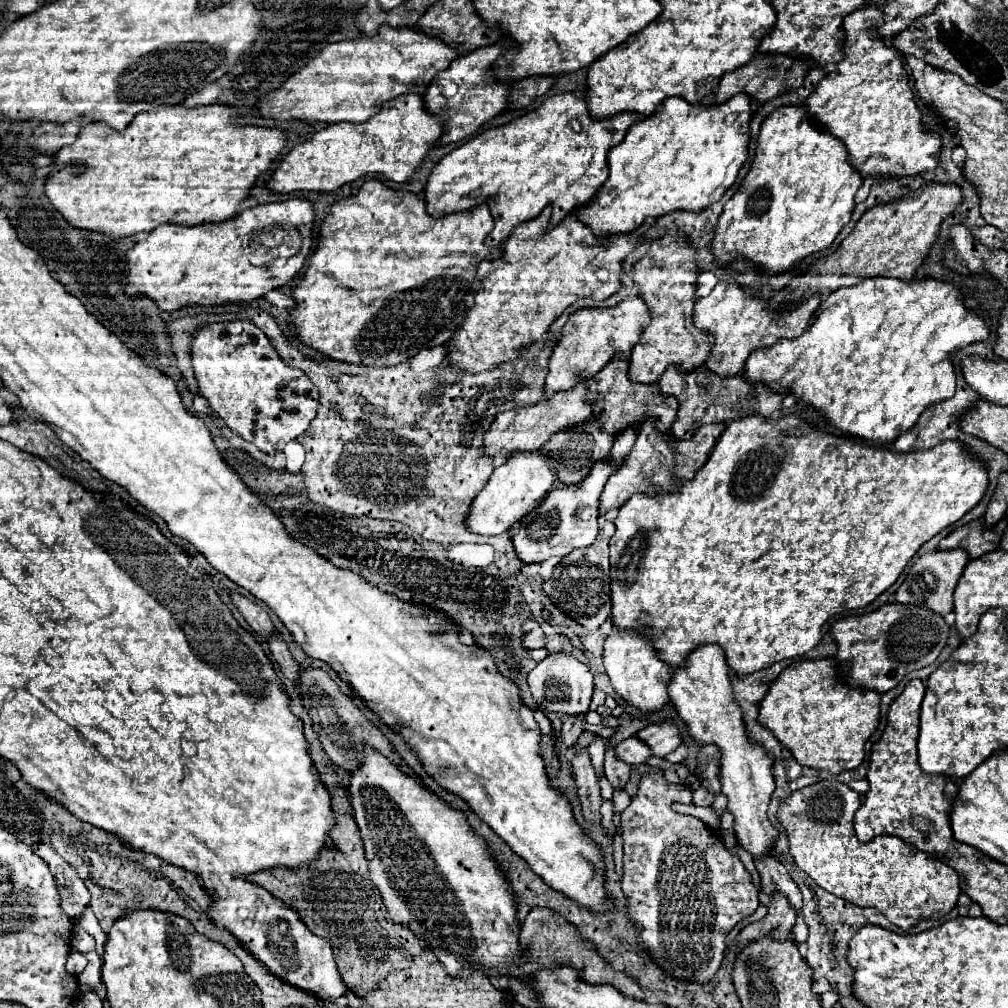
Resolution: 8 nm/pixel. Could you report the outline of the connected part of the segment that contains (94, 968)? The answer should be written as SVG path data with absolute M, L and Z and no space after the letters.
M95 950L91 952L83 952L87 958L87 968L83 970L83 974L77 976L81 986L89 986L89 989L101 998L103 1001L106 998L106 989L101 984L101 960L95 954Z

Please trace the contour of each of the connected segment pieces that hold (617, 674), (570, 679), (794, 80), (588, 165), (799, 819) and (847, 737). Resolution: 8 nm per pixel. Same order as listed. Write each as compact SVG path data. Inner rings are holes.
M611 632L605 640L605 652L603 652L603 664L609 674L613 690L633 708L641 712L657 712L669 704L667 684L673 676L673 668L657 658L657 652L653 652L653 646L649 638L637 634L637 632Z
M549 654L543 662L539 662L527 676L531 694L537 704L543 704L547 710L585 716L589 712L589 702L593 694L593 674L585 664L567 654Z
M757 54L745 66L737 68L733 72L727 72L721 78L721 82L719 82L721 86L717 88L713 104L725 104L735 94L749 94L753 102L765 104L771 98L777 98L777 96L781 96L781 94L797 88L797 84L801 84L801 80L805 78L805 74L809 72L809 62L807 60L791 60L789 56L773 56L773 62L777 62L777 66L771 66L771 68L769 68L769 60L771 58L765 56L765 54Z
M563 94L549 98L543 102L537 110L515 118L507 126L491 128L479 134L477 138L469 140L467 144L455 148L449 156L445 156L431 172L427 186L425 186L425 206L427 212L433 218L441 218L445 214L461 212L461 210L473 210L473 206L487 204L491 210L491 216L495 220L493 230L489 232L489 238L485 244L489 246L499 246L509 232L535 216L541 214L545 206L551 206L551 218L549 218L549 228L555 228L571 210L575 210L579 204L585 204L607 180L609 176L609 166L607 166L607 154L609 150L619 144L627 128L637 120L637 114L625 112L617 114L609 120L593 120L587 112L587 104L583 98L577 98L575 94ZM577 120L581 124L581 130L575 132L571 122Z
M821 780L803 790L793 792L793 796L781 802L775 816L787 830L789 852L795 858L795 864L805 874L809 874L823 890L843 900L849 900L855 906L877 908L885 918L891 920L891 924L899 926L901 930L909 930L919 920L941 920L949 910L955 908L957 898L961 894L957 872L949 868L943 860L925 852L917 852L915 856L903 856L901 850L905 842L895 836L877 836L867 844L861 844L853 830L853 814L861 806L859 798L861 796L847 784Z
M817 658L795 662L779 674L777 682L769 686L769 692L761 704L759 722L769 728L781 744L791 750L793 758L801 766L827 770L831 774L839 774L843 770L855 770L865 758L865 742L873 736L879 726L881 716L881 694L869 688L853 688L845 684L845 677L839 670L835 658Z

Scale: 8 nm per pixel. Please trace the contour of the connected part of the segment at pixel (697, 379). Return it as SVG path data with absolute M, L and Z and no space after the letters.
M669 366L659 380L659 388L661 388L661 394L675 396L679 402L677 420L671 428L671 434L673 434L671 444L675 440L689 440L697 432L697 428L701 428L703 424L729 424L733 420L739 420L741 416L751 416L751 414L771 416L771 412L781 410L783 398L785 398L785 394L767 394L767 386L759 386L753 382L747 384L743 374L721 378L713 372L707 372L705 368L697 368L685 374L677 370L675 366Z

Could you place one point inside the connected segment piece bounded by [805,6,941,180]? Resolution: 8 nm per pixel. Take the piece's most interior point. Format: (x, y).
(867, 103)

